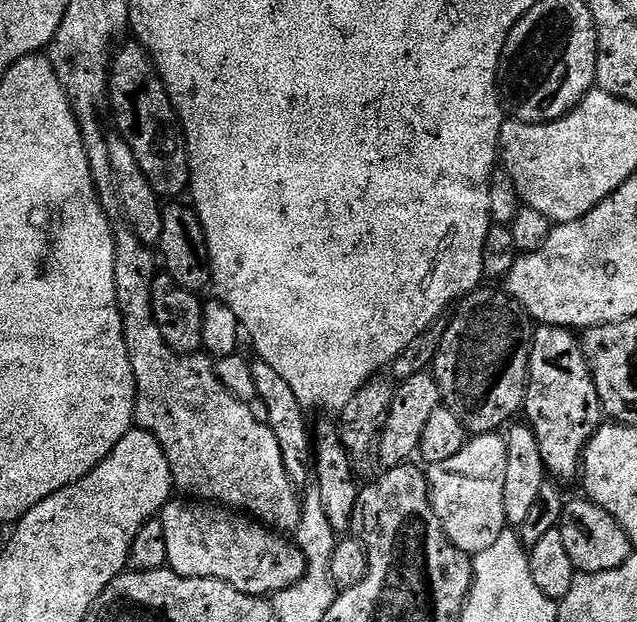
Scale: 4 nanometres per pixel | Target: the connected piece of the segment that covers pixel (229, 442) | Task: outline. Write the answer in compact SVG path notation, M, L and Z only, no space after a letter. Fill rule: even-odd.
M153 290L117 292L117 305L121 311L121 317L123 318L125 341L127 342L127 350L129 351L131 366L133 367L135 382L137 383L137 410L135 413L135 424L140 431L150 432L151 435L163 446L163 450L167 454L167 462L171 466L171 474L173 475L176 491L197 502L212 502L214 505L224 506L230 510L236 510L241 514L248 514L254 521L260 522L262 525L268 526L270 529L276 530L278 533L296 533L297 529L301 526L303 500L300 495L297 497L298 489L295 487L292 478L290 478L287 474L287 470L283 466L283 454L279 454L279 442L275 438L275 434L272 430L269 429L268 423L262 422L259 419L259 416L259 421L257 421L256 414L249 409L252 407L250 407L246 401L237 400L223 386L223 382L219 382L217 369L212 359L209 361L208 358L205 357L205 354L180 356L178 352L170 350L167 346L167 342L163 342L163 334L159 334L159 326L153 317Z

